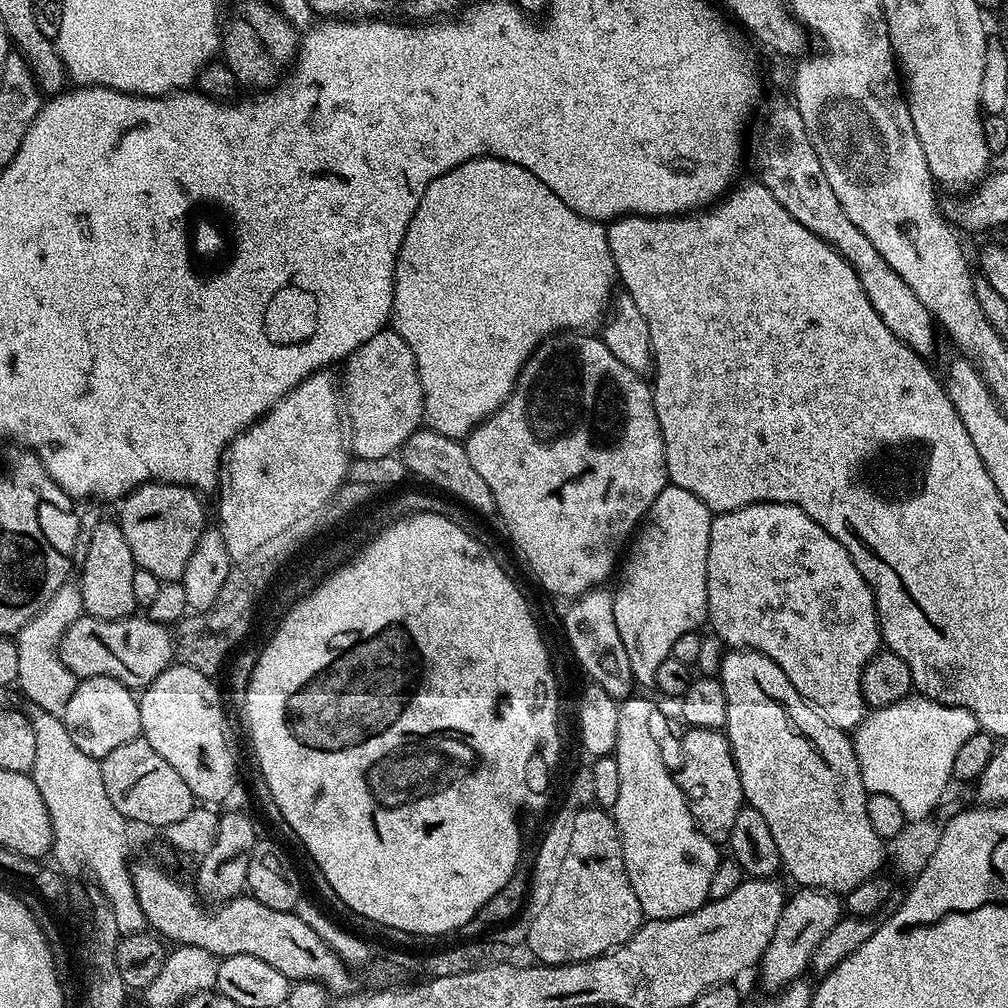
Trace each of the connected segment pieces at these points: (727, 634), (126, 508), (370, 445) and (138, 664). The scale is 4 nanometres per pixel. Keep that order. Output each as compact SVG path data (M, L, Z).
M751 504L733 512L722 512L713 515L709 536L708 558L708 614L707 623L728 643L732 650L747 650L766 654L778 666L782 666L782 674L790 678L794 690L802 694L812 707L819 710L830 722L830 726L854 730L864 720L866 705L860 685L864 683L864 669L872 662L873 656L881 651L880 619L876 613L876 599L862 574L858 574L858 566L854 566L854 558L846 554L846 546L838 542L810 514L806 514L793 504Z
M153 482L142 484L139 488L133 488L127 496L123 497L119 505L120 516L118 523L122 534L126 534L126 542L130 546L130 554L134 558L137 568L148 570L161 582L183 581L184 571L206 530L204 524L204 504L201 493L186 484L162 484Z
M385 330L374 334L370 342L362 342L362 346L347 357L343 368L342 396L346 401L351 451L362 459L397 455L406 438L410 438L424 420L424 391L410 346L406 346L398 333Z
M82 614L62 634L60 639L60 661L78 678L105 676L122 682L133 690L147 688L158 674L162 674L174 663L174 636L169 625L160 624L144 614L133 614L121 620L103 620Z

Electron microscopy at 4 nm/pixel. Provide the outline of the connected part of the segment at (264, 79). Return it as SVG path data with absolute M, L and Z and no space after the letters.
M276 10L273 11L272 28L255 28L248 20L234 21L232 32L225 31L222 36L222 60L234 74L237 85L252 88L248 90L268 90L293 67L297 47L297 29Z

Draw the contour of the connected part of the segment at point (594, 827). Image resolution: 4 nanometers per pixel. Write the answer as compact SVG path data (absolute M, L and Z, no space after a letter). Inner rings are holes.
M601 807L597 812L584 812L584 815L577 816L571 851L568 852L563 875L560 875L559 887L551 903L543 907L530 922L527 942L534 950L537 961L544 966L577 964L579 960L601 956L603 952L610 952L619 944L625 944L645 919L642 906L638 906L638 894L634 894L634 886L630 886L630 878L624 869L624 855L615 820Z

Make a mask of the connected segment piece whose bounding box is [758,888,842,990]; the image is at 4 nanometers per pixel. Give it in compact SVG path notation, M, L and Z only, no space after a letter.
M800 888L793 896L791 893L785 899L778 926L774 926L774 938L770 938L770 946L766 946L758 965L760 980L768 990L779 990L801 979L805 975L804 971L809 971L814 950L818 950L822 938L826 938L826 934L834 930L840 919L842 900L837 893L826 892L822 888Z

